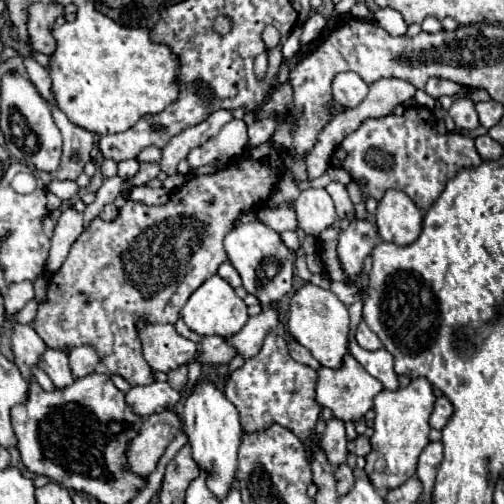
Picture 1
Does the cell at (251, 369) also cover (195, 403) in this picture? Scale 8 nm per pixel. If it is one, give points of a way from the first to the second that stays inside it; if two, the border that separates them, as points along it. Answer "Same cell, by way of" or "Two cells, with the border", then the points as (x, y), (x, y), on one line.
Two cells, with the border (223, 392), (224, 396), (226, 396), (226, 398), (230, 400), (230, 402), (234, 404), (234, 406), (238, 409), (238, 414), (241, 420), (243, 433)

